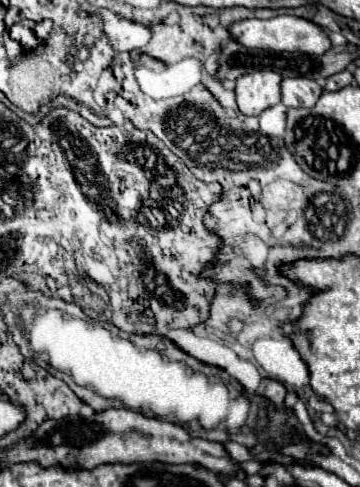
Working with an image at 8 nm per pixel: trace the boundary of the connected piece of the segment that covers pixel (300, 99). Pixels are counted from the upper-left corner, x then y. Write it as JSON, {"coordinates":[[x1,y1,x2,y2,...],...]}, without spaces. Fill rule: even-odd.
{"coordinates":[[306,77,282,81,282,103,286,107,314,107,322,95,322,87]]}

